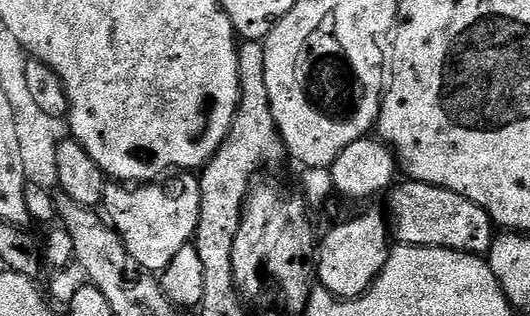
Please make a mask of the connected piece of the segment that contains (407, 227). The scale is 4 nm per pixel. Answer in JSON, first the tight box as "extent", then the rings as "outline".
{"extent":[387,182,495,256],"outline":[[[398,182],[388,192],[387,222],[391,235],[406,247],[442,247],[459,253],[484,256],[495,238],[495,224],[491,216],[475,201],[467,201],[451,189],[430,183]]]}

